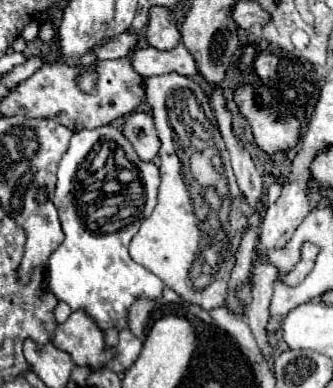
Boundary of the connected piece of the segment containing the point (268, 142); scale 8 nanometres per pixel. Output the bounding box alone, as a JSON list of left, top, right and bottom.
[234,87,304,155]

